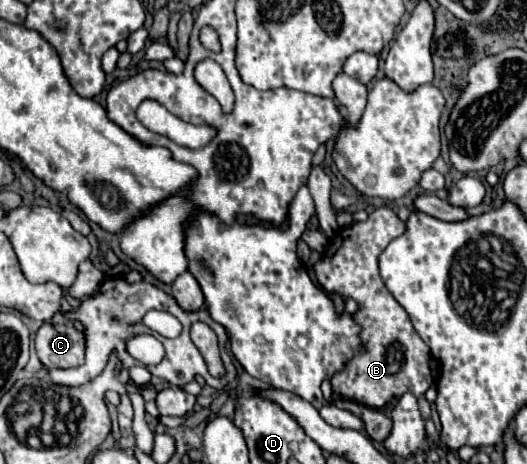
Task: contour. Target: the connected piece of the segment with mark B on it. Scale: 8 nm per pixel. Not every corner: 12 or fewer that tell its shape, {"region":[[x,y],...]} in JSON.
{"region":[[390,207],[338,229],[314,273],[358,303],[364,353],[332,391],[374,409],[410,391],[430,419],[430,349],[378,273]]}

